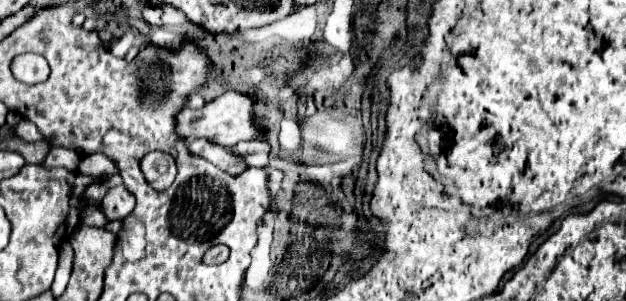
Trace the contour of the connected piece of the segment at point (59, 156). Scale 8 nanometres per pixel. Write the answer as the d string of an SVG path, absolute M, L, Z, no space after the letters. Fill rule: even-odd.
M50 147L46 159L42 161L44 167L66 167L66 169L78 169L78 163L80 163L80 155L60 147Z

